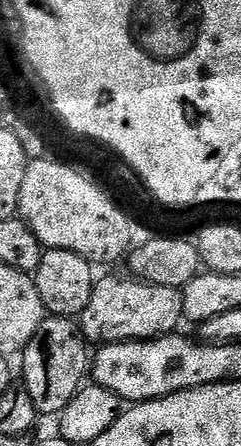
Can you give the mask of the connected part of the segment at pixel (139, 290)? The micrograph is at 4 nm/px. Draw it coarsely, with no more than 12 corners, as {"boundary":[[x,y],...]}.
{"boundary":[[96,280],[88,342],[146,341],[184,320],[180,290]]}

